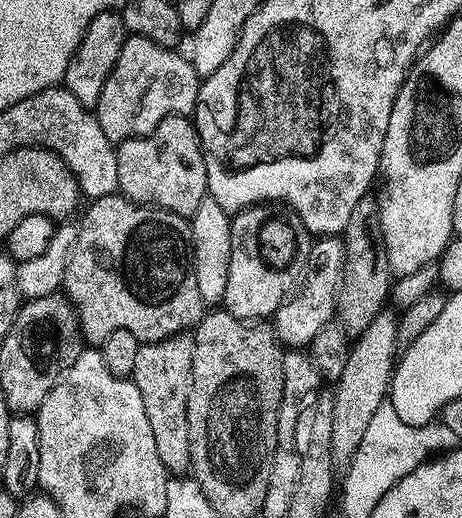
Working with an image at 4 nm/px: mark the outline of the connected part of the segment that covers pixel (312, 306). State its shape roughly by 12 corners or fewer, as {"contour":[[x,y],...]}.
{"contour":[[319,236],[309,246],[307,283],[275,309],[284,347],[310,347],[332,325],[343,244]]}

